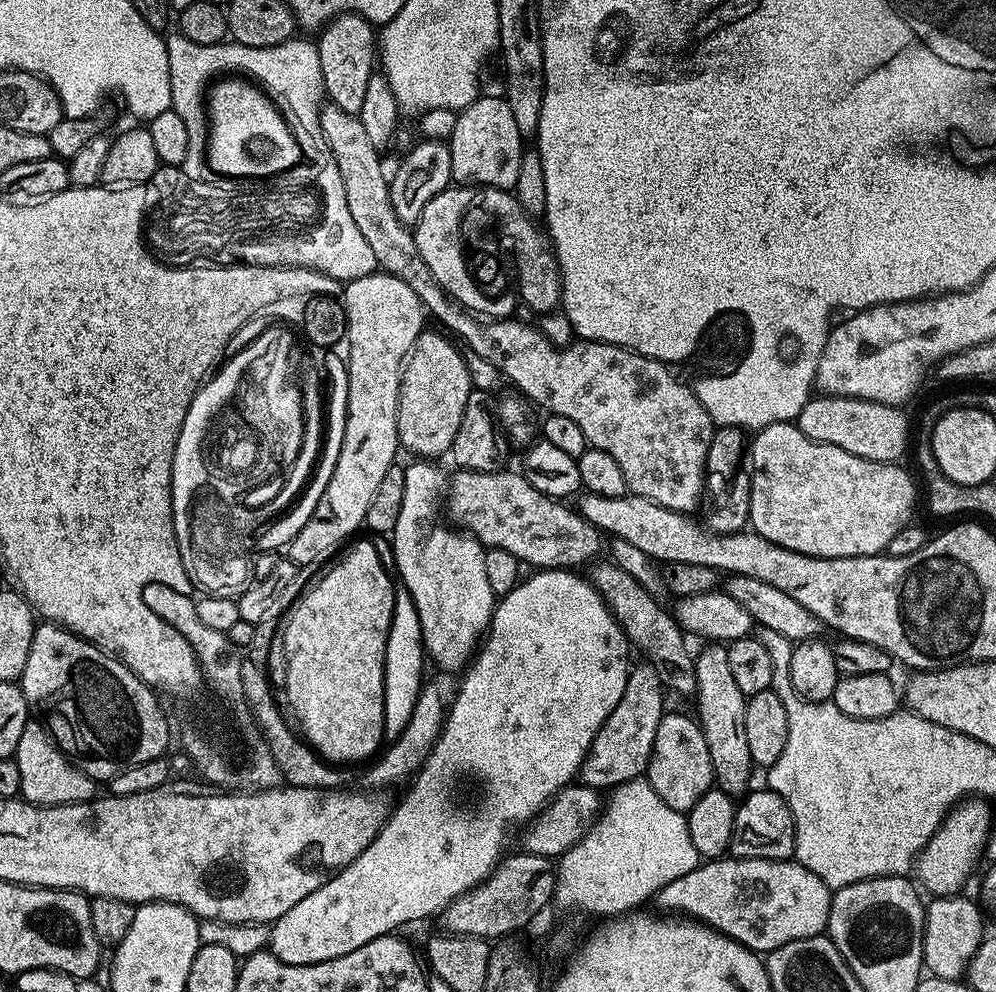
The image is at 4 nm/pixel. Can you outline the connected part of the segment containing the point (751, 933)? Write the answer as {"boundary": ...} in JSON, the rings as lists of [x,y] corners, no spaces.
{"boundary":[[[721,858],[701,863],[690,874],[670,882],[660,892],[659,903],[688,910],[701,923],[717,928],[723,936],[738,941],[757,954],[767,954],[786,946],[792,940],[819,936],[827,929],[828,915],[832,905],[832,892],[818,874],[806,870],[806,866],[790,860],[742,860]]]}

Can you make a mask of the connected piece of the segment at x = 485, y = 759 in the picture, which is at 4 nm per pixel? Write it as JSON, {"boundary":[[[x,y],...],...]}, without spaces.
{"boundary":[[[566,570],[533,571],[528,580],[517,584],[511,596],[501,599],[495,605],[486,639],[470,669],[464,674],[466,675],[464,681],[461,684],[459,681],[458,691],[455,693],[456,701],[454,696],[447,709],[440,736],[436,739],[436,745],[432,747],[425,768],[418,774],[421,775],[415,782],[414,788],[393,814],[391,811],[380,833],[373,838],[370,846],[366,846],[366,850],[362,850],[358,858],[354,858],[354,862],[341,868],[325,884],[318,886],[314,894],[306,894],[306,898],[302,898],[298,906],[290,906],[290,910],[286,910],[282,918],[275,920],[270,928],[270,952],[273,957],[287,964],[317,964],[342,958],[342,954],[350,954],[350,950],[358,950],[358,946],[366,946],[366,942],[374,942],[374,938],[395,933],[400,930],[396,928],[410,923],[411,920],[424,918],[436,910],[441,911],[461,893],[475,887],[496,867],[502,856],[500,847],[504,844],[504,831],[507,830],[511,820],[526,819],[531,814],[532,808],[538,807],[545,799],[547,801],[557,790],[573,783],[574,775],[579,771],[579,765],[584,760],[584,755],[588,752],[598,730],[604,725],[606,718],[610,718],[614,706],[622,702],[622,690],[626,690],[626,682],[630,675],[630,663],[628,664],[630,644],[593,587],[572,575],[574,574]]]}

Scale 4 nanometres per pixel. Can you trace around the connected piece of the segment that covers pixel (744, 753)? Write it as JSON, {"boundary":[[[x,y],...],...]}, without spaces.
{"boundary":[[[712,642],[695,657],[696,712],[702,734],[706,738],[706,746],[710,750],[712,775],[719,791],[733,798],[748,795],[754,773],[754,765],[750,758],[750,742],[746,742],[746,698],[742,690],[738,690],[734,674],[730,671],[730,658],[727,647],[720,642]]]}

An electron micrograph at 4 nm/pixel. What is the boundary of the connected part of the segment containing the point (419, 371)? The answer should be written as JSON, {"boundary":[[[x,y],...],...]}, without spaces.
{"boundary":[[[425,330],[418,334],[403,361],[400,374],[398,438],[400,448],[413,452],[416,458],[436,458],[432,456],[451,453],[454,434],[458,434],[458,426],[462,422],[464,403],[474,391],[467,362],[451,344],[453,341],[443,331],[440,332]]]}

